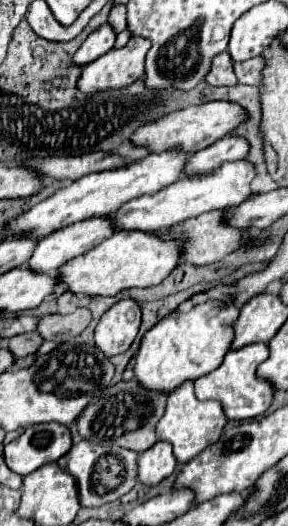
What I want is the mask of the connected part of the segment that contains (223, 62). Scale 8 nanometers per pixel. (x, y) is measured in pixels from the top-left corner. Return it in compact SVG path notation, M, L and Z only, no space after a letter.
M226 51L218 53L212 59L212 67L208 75L204 77L204 81L210 85L236 85L236 75L232 71L232 59Z

